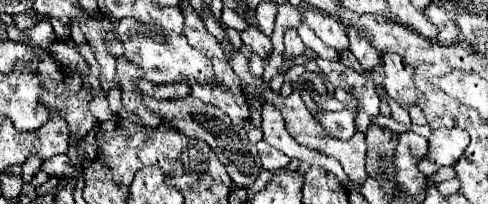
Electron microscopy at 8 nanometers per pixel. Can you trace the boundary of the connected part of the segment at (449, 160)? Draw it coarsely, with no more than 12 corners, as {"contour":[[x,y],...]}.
{"contour":[[460,128],[432,132],[420,170],[454,166],[470,138]]}

